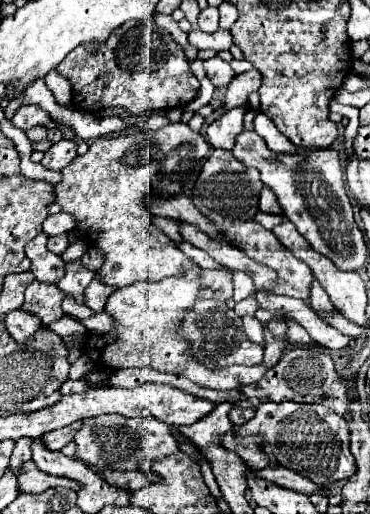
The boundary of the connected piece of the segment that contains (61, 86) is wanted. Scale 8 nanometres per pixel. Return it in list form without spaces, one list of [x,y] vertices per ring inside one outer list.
[[[50,70],[44,76],[44,80],[46,80],[46,86],[50,88],[50,92],[54,94],[54,98],[58,100],[58,104],[68,106],[72,94],[70,94],[70,84],[66,82],[66,78],[60,78],[60,74],[56,70]]]

